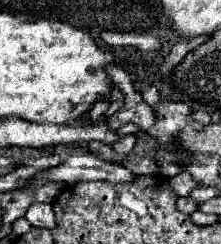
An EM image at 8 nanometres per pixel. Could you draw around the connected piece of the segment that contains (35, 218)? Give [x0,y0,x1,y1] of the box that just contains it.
[26,203,56,227]

